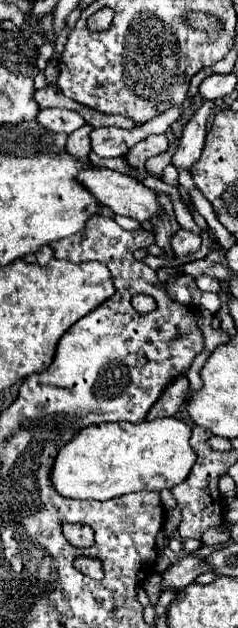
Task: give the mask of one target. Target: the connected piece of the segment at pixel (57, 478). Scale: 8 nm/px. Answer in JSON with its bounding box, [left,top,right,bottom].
[51,418,195,500]

